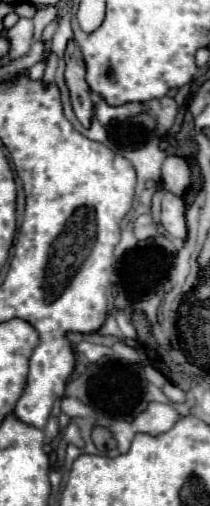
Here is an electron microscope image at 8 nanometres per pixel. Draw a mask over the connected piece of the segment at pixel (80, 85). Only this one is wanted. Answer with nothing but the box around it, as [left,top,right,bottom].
[65,42,93,128]

